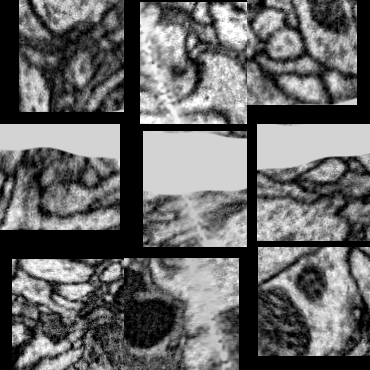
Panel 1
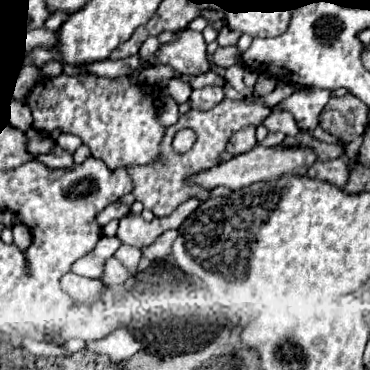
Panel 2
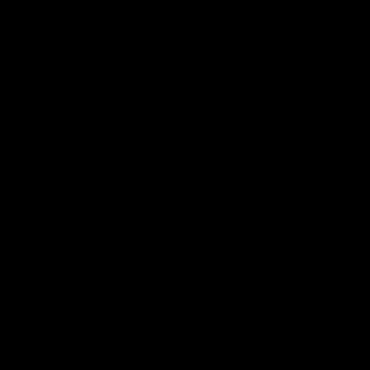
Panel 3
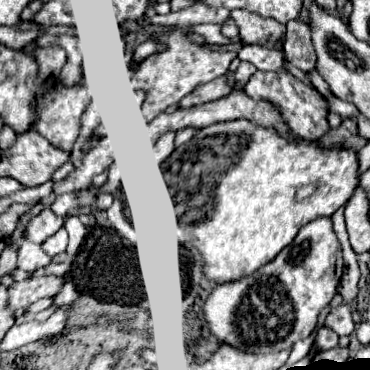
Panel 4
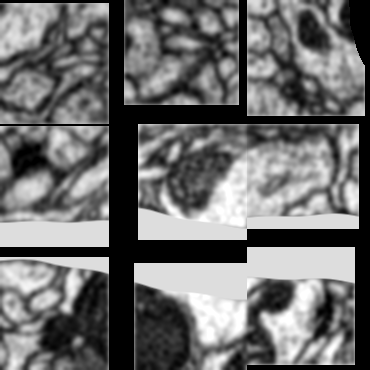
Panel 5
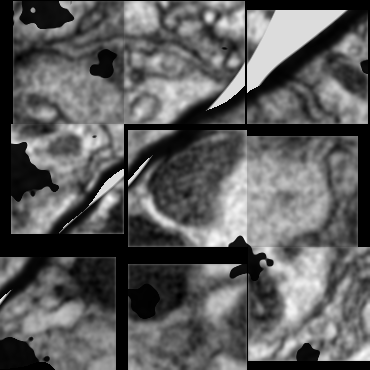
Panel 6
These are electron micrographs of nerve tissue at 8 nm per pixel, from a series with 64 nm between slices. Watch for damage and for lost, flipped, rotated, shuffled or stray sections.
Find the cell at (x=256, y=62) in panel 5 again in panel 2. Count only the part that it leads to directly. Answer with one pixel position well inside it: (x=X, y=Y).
(x=280, y=121)

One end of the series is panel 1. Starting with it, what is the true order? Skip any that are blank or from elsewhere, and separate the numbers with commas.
1, 5, 4, 6, 2

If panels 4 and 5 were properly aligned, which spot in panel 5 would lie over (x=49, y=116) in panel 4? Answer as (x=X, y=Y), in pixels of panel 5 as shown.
(x=80, y=115)

